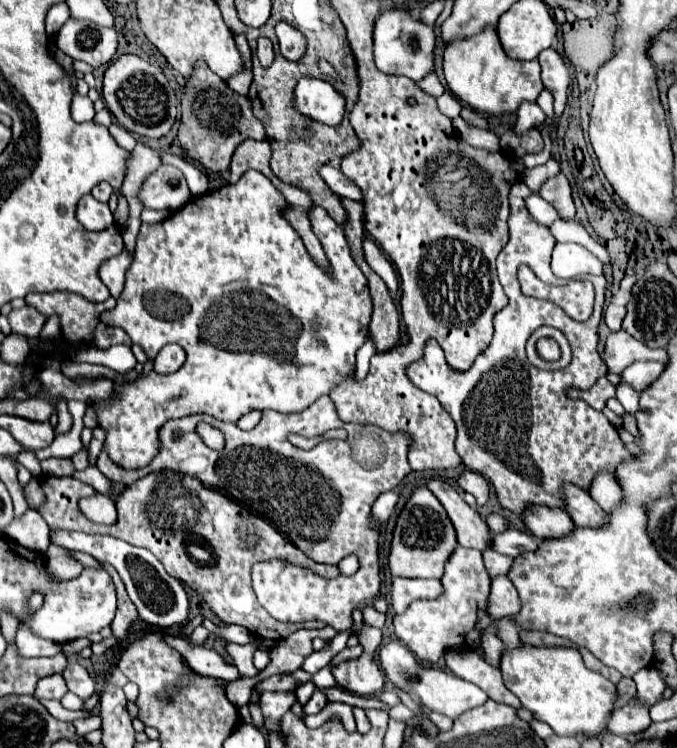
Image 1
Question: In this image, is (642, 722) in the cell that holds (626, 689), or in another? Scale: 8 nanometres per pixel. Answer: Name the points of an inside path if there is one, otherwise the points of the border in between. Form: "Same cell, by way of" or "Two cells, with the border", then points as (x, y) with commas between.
Two cells, with the border (610, 715), (624, 708), (636, 697)

